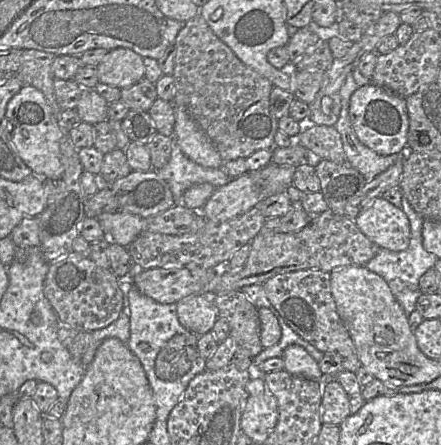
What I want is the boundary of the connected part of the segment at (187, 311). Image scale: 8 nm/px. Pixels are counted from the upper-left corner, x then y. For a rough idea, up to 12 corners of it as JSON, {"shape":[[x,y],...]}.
{"shape":[[209,296],[175,305],[178,320],[197,336],[212,331],[218,311]]}

